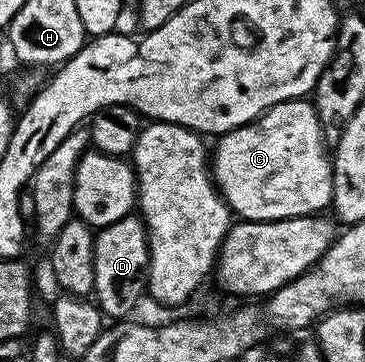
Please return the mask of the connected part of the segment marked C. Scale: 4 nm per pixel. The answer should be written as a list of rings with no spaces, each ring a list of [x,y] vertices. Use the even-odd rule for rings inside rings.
[[[301,98],[298,100],[287,100],[281,104],[275,104],[269,108],[263,116],[259,116],[251,124],[244,124],[241,128],[235,128],[232,132],[225,132],[223,136],[215,141],[214,151],[210,156],[210,167],[213,177],[216,181],[217,188],[220,189],[220,194],[227,202],[228,207],[240,220],[289,220],[295,216],[310,216],[320,214],[331,205],[332,202],[332,162],[330,152],[324,149],[324,132],[320,129],[322,119],[316,113],[316,106],[307,99]]]

